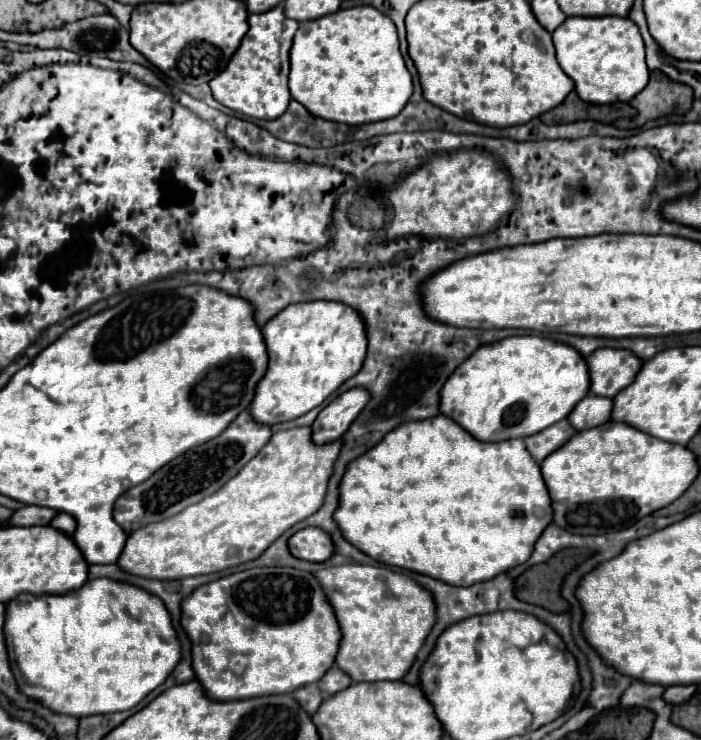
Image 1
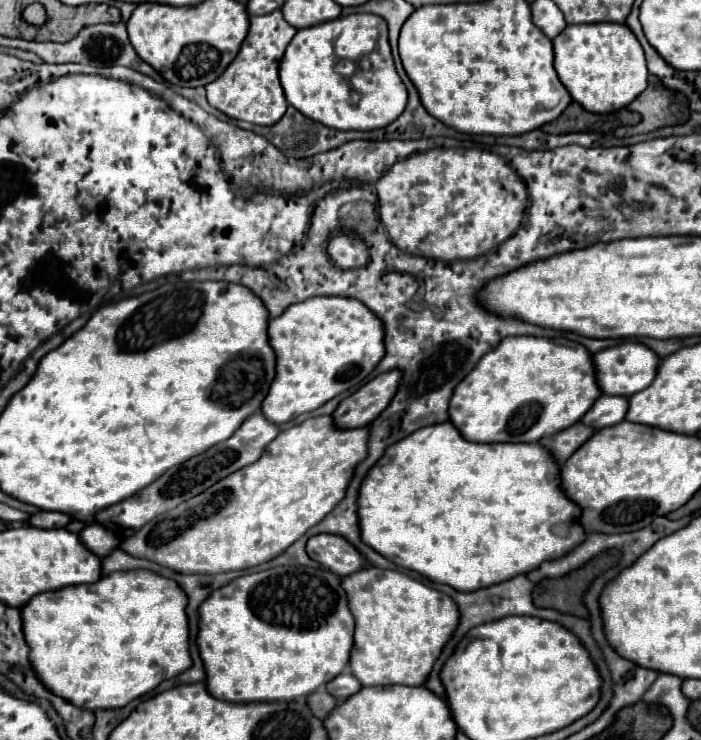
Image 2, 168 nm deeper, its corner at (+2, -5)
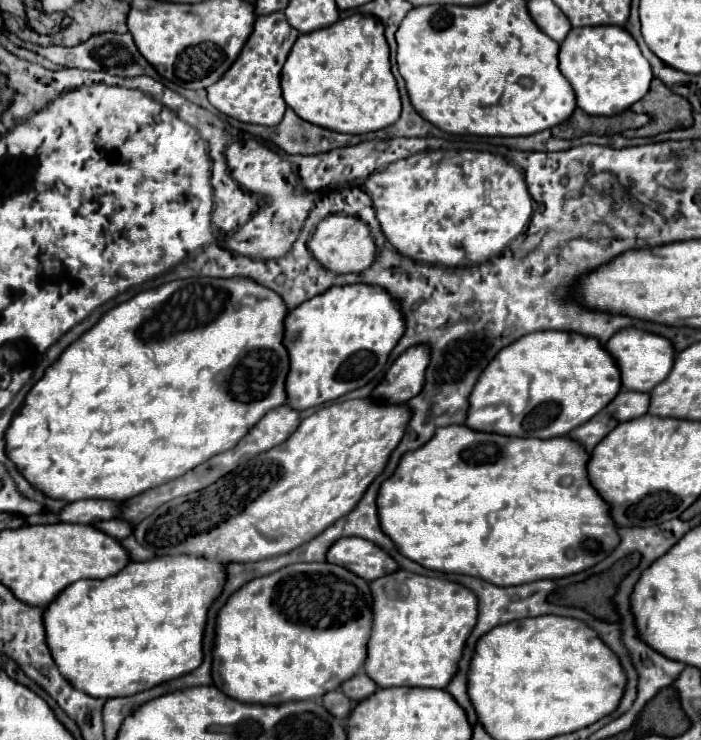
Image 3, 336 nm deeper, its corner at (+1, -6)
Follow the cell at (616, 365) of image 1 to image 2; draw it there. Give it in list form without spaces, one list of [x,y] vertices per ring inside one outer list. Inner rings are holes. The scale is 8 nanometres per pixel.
[[[623,342],[617,346],[605,348],[599,354],[595,354],[593,360],[597,366],[597,380],[601,390],[605,394],[627,396],[627,398],[631,394],[637,394],[639,390],[645,390],[655,380],[655,370],[659,368],[659,356],[651,348],[639,342]]]

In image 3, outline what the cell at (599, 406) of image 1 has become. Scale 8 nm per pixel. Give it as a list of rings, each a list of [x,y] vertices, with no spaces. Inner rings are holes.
[[[620,391],[610,405],[606,407],[608,415],[618,421],[630,421],[642,417],[648,411],[648,395],[640,395],[638,391]]]

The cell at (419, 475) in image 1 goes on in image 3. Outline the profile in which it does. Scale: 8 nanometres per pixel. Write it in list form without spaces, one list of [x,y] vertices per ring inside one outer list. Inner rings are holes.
[[[452,425],[452,427],[440,427],[436,435],[424,443],[422,447],[408,451],[402,455],[396,471],[392,477],[388,477],[378,491],[378,515],[380,515],[380,527],[382,531],[394,541],[396,549],[420,563],[426,569],[440,571],[440,573],[458,573],[458,575],[470,575],[470,577],[480,577],[488,583],[494,585],[522,585],[528,581],[538,581],[538,579],[556,579],[564,575],[572,575],[578,571],[584,571],[596,563],[600,563],[618,543],[616,535],[616,525],[610,519],[608,505],[600,499],[596,489],[590,485],[586,477],[586,463],[588,455],[580,451],[580,445],[572,443],[568,437],[552,437],[552,439],[520,439],[520,437],[504,437],[496,433],[480,433],[472,431],[466,425]]]

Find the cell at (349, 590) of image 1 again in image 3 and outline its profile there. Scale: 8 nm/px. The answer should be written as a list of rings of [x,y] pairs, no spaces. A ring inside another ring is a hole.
[[[394,571],[370,581],[372,591],[372,633],[364,673],[378,687],[438,687],[444,689],[452,679],[464,643],[476,625],[478,601],[462,585],[414,575],[410,571]]]

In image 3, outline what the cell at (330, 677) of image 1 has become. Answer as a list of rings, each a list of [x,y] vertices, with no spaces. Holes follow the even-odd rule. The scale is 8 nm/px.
[[[358,673],[358,675],[350,677],[348,681],[344,681],[344,683],[340,685],[340,691],[342,691],[344,695],[348,695],[348,699],[352,699],[354,703],[358,703],[358,701],[362,701],[364,697],[372,695],[372,693],[376,691],[376,685],[374,685],[374,681],[370,681],[368,675]]]

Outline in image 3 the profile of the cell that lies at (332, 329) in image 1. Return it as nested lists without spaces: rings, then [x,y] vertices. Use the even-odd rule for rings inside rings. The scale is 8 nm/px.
[[[342,285],[330,287],[326,293],[312,297],[292,309],[284,319],[284,347],[290,357],[290,371],[286,377],[286,401],[294,411],[306,411],[322,403],[334,401],[358,387],[364,387],[382,373],[390,351],[404,333],[404,319],[398,303],[390,295],[372,285]]]

